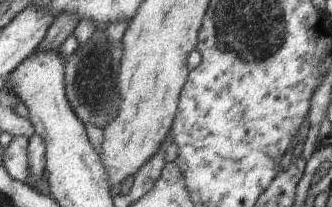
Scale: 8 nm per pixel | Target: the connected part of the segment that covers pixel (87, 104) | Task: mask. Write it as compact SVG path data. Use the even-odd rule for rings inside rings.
M100 31L63 58L66 98L74 114L86 125L104 130L118 116L121 98L117 84L122 53L122 42L110 47L106 33Z

